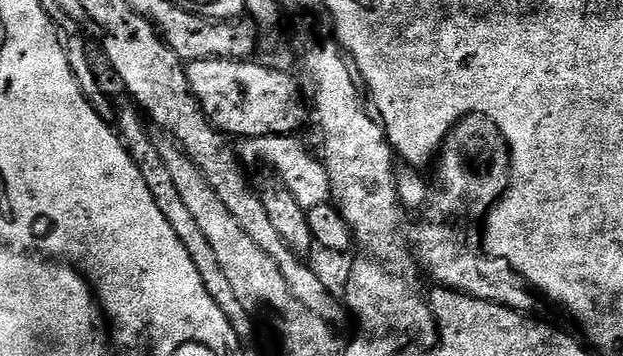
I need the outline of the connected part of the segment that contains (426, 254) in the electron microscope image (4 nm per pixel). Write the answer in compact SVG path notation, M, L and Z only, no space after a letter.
M425 224L418 230L415 256L419 264L421 260L420 267L429 271L434 285L502 304L505 308L514 308L516 312L532 313L534 293L529 283L514 268L505 260L494 260L484 251L476 252L475 249L468 248L451 229L444 228L441 224Z

